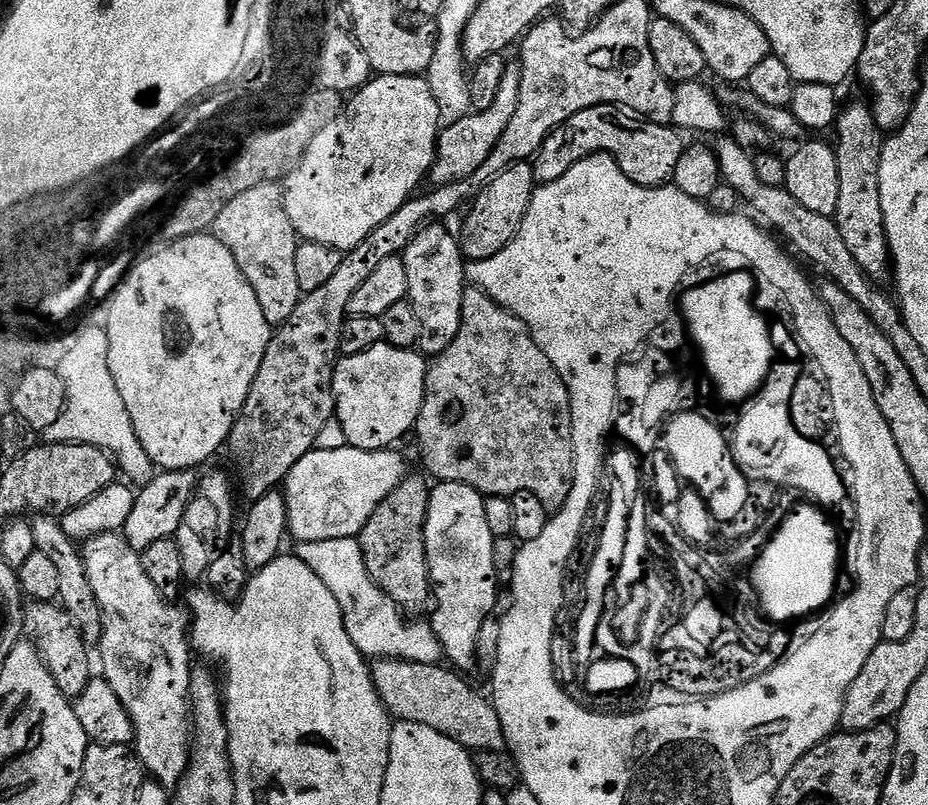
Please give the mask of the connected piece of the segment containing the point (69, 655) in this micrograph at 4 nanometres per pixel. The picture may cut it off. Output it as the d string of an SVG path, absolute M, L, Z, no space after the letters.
M52 602L29 603L24 610L24 630L27 639L42 658L46 670L50 670L58 690L62 690L62 694L69 698L80 696L94 678L94 660L88 657L90 645L84 640L70 614Z

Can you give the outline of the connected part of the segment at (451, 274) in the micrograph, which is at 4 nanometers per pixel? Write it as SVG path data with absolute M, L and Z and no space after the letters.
M429 222L412 237L412 243L403 252L406 266L406 282L408 283L408 299L414 306L414 315L418 318L420 331L419 351L425 357L434 358L458 338L458 326L462 326L462 298L466 287L466 261L464 253L460 251L460 242L443 228L443 223Z

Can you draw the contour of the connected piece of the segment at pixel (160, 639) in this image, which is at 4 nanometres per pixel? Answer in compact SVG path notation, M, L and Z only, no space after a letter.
M104 532L84 540L82 557L85 576L90 582L94 598L97 599L100 617L104 623L104 633L100 636L98 645L98 664L99 667L100 664L104 667L102 678L114 690L114 694L118 694L122 706L126 706L126 714L130 714L134 755L140 761L140 767L163 788L175 789L188 764L190 747L188 695L194 661L190 651L190 632L186 627L185 613L180 613L172 602L159 592L154 582L146 578L146 570L142 570L140 552L129 546L123 535Z

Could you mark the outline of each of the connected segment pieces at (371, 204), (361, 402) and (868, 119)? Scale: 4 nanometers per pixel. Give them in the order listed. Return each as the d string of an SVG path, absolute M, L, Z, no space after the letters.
M423 75L418 76L381 76L369 79L363 88L359 89L345 103L344 111L334 122L330 122L327 128L322 129L319 136L314 138L311 148L304 151L304 156L300 163L288 173L282 184L284 194L284 205L286 206L286 214L290 218L290 222L294 226L297 237L301 241L309 240L310 242L318 242L325 244L331 248L336 248L339 252L345 253L354 246L358 246L358 242L362 242L362 238L366 238L374 230L378 230L378 226L382 226L382 222L386 222L386 218L390 218L390 214L394 214L394 210L398 210L406 203L409 198L417 191L416 188L432 171L432 165L436 163L436 150L438 147L438 137L442 129L438 124L438 105L434 102L434 96L430 92L430 86L427 84Z
M376 344L370 350L353 356L340 356L332 375L336 399L335 423L344 431L347 447L371 452L383 452L396 446L404 435L411 433L422 410L424 387L429 361L419 351L411 348L395 348L389 344Z
M867 103L852 104L841 107L839 116L836 117L834 125L834 147L838 158L838 210L834 217L838 230L842 230L842 239L850 254L862 266L862 270L874 282L883 281L884 275L889 275L892 263L892 252L888 249L886 238L886 226L882 218L882 194L878 186L878 166L882 158L882 150L886 139L885 133L874 122L874 114Z

